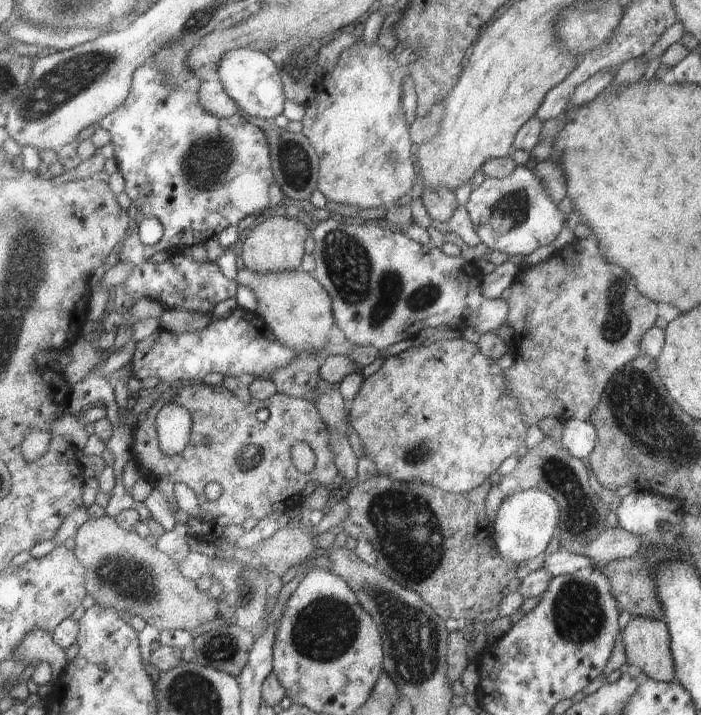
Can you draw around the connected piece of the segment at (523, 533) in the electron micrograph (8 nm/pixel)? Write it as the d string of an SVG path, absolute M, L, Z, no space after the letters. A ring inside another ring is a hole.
M531 488L506 497L500 507L498 518L492 523L495 527L493 538L502 556L510 563L519 564L544 552L552 536L556 536L554 532L558 526L558 516L561 516L560 511L556 500L542 490Z

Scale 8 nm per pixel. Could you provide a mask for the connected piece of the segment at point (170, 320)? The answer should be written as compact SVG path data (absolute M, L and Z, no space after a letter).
M167 310L161 318L160 327L177 335L204 332L216 319L212 314L188 312L188 310Z

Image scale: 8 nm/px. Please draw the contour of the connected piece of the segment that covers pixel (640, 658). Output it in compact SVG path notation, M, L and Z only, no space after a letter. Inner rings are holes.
M631 617L624 619L621 632L627 662L633 667L633 671L638 671L643 677L650 677L656 682L675 682L676 670L674 670L674 660L670 650L670 634L664 620Z

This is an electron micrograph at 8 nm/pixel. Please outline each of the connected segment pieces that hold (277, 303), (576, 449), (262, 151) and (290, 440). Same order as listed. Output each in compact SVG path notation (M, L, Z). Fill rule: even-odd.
M244 266L242 267L242 270L240 270L238 281L240 285L252 288L252 290L254 290L254 292L258 294L258 302L260 302L260 304L258 306L257 313L269 324L269 327L271 328L273 333L273 337L282 342L284 346L290 347L300 354L313 353L314 355L319 353L320 350L324 350L324 348L328 346L328 342L331 339L329 337L329 332L332 332L332 330L334 330L337 325L336 316L334 316L334 301L332 295L330 294L330 291L325 286L322 286L321 282L318 282L318 279L315 277L315 275L298 270L290 270L290 272L274 272L274 274L258 274L258 272L254 272L254 270L250 270L250 268Z
M572 418L563 422L561 441L572 456L586 461L596 446L597 432L589 420Z
M146 64L141 66L137 70L133 80L133 89L131 90L130 96L128 97L128 102L124 106L120 106L118 110L114 110L110 116L106 116L102 120L102 127L111 133L111 138L117 146L117 164L119 165L119 170L124 175L127 180L127 194L131 197L131 200L136 204L136 208L139 211L138 216L135 219L135 223L139 222L144 218L160 218L162 224L166 226L166 236L162 240L162 244L156 244L156 246L146 246L144 242L140 242L140 235L137 230L131 234L131 238L127 239L127 243L120 254L120 259L124 260L126 264L144 264L145 262L151 261L154 258L154 254L157 252L162 252L165 250L169 252L171 249L186 248L188 246L196 246L197 244L202 244L216 238L218 234L222 234L226 228L229 226L242 227L245 223L249 222L254 216L258 216L259 213L264 212L264 210L270 210L277 208L280 205L286 204L288 196L286 196L285 190L282 185L277 181L277 174L274 170L273 164L273 149L270 146L269 135L262 130L261 127L254 126L252 122L245 120L247 115L234 114L232 118L218 118L216 114L212 114L209 110L204 108L202 100L200 100L200 80L196 78L196 74L192 76L186 84L182 84L180 88L174 88L174 86L167 87L165 82L166 75L162 70L158 70L156 64Z
M195 382L182 385L180 388L172 386L147 411L147 414L147 419L135 429L134 457L140 462L143 476L169 500L178 521L192 524L194 535L210 536L212 542L220 540L224 536L226 526L230 526L230 524L244 524L252 516L262 519L274 514L288 500L304 494L304 489L309 482L313 482L316 487L331 486L333 488L340 481L341 474L336 464L336 453L332 450L331 427L322 418L317 405L308 401L306 397L293 397L279 392L274 398L265 401L252 399L251 402L244 402L243 398L230 390L226 384L212 387L206 383ZM172 403L188 408L194 416L193 443L178 456L164 454L161 447L160 430L158 430L161 410ZM264 408L268 408L271 413L266 422L258 420L258 412ZM300 442L309 442L318 456L318 468L312 474L300 472L294 462L294 446ZM212 482L220 483L223 487L222 495L216 501L210 501L206 496L206 488ZM178 483L188 484L192 490L196 491L200 497L200 504L202 504L200 516L190 517L183 508L180 508L175 492Z

